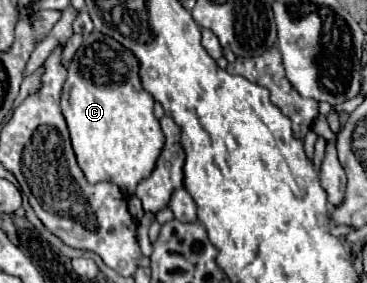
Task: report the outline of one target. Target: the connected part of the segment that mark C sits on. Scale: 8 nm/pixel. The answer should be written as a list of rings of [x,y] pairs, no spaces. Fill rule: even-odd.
[[[93,31],[85,37],[83,45],[77,49],[67,71],[69,75],[63,87],[61,107],[67,121],[71,145],[77,155],[77,163],[85,173],[85,179],[89,183],[109,181],[119,185],[119,189],[123,189],[125,195],[133,195],[137,183],[153,173],[161,149],[165,145],[165,135],[161,133],[159,121],[153,115],[155,99],[151,97],[151,93],[143,89],[139,79],[137,57],[113,37]]]

